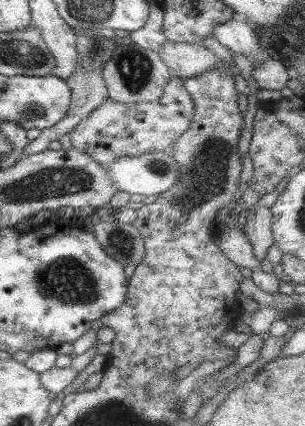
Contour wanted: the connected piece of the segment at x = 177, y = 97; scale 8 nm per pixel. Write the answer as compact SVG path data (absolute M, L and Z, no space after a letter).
M172 76L162 97L154 102L119 103L108 98L70 132L71 147L86 153L102 166L122 157L139 157L144 153L169 152L172 143L190 126L194 103L184 88L184 79Z

